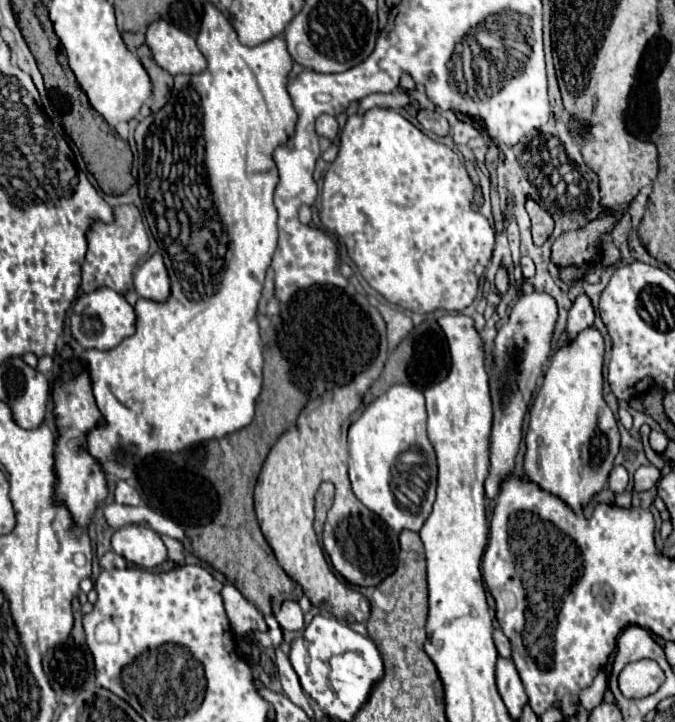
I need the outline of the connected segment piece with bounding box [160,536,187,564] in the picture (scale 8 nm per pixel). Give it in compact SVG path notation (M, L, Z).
M160 536L160 538L162 538L167 548L168 558L176 562L176 564L182 564L187 556L187 552L183 544L178 540L166 536Z

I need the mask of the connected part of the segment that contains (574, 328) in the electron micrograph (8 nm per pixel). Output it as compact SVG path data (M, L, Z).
M580 294L576 298L576 302L572 304L572 310L568 314L568 324L566 324L566 334L568 334L568 342L576 340L576 336L584 330L590 328L594 322L594 308L592 302L586 294Z

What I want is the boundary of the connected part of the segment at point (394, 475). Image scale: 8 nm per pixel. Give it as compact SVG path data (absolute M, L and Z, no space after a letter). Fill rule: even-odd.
M396 384L386 394L376 398L362 416L348 430L350 446L350 482L356 498L376 512L394 532L414 530L418 532L432 512L434 494L436 494L436 456L434 448L426 436L426 408L424 396L418 388Z

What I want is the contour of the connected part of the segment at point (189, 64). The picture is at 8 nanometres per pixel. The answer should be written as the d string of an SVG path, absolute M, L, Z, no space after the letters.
M156 20L148 26L146 44L152 50L156 64L172 76L206 70L206 58L198 50L196 40L166 20Z

